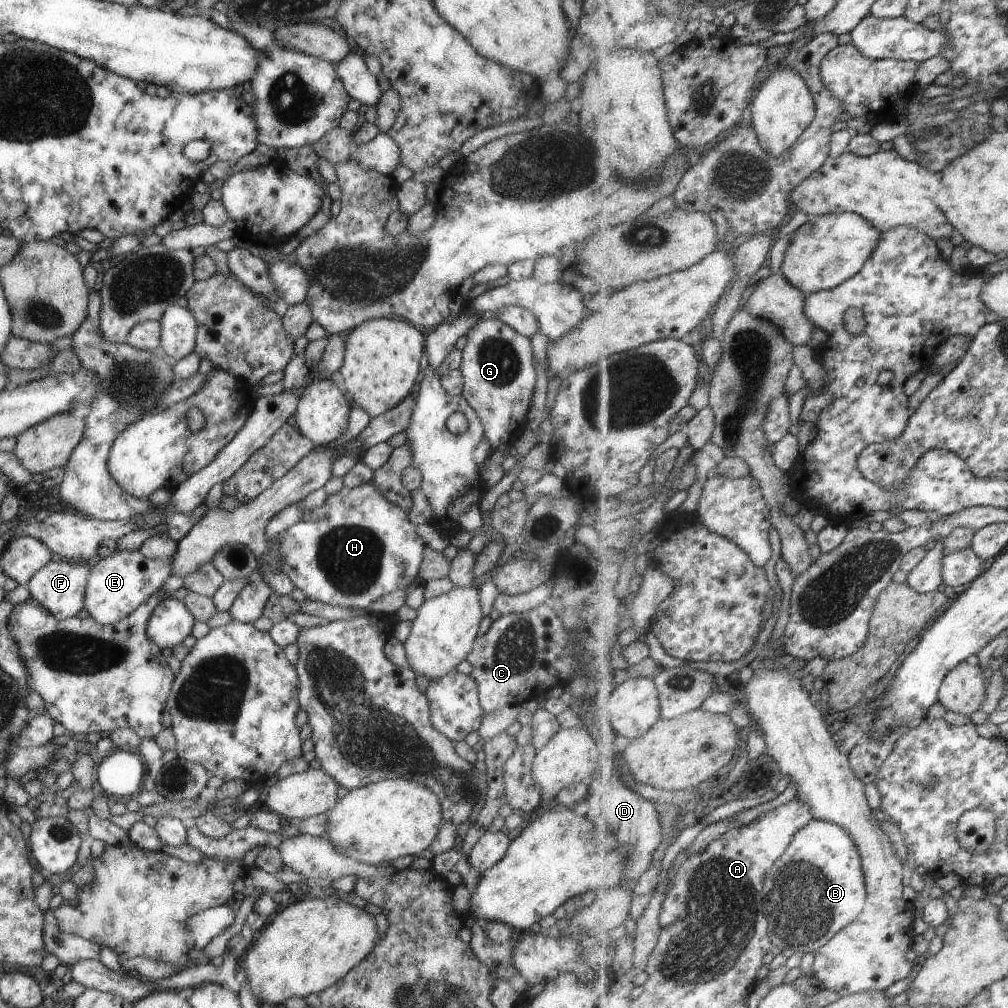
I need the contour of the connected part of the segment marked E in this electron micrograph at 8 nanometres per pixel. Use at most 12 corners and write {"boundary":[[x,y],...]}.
{"boundary":[[116,550],[90,562],[83,608],[113,624],[160,590],[169,559]]}

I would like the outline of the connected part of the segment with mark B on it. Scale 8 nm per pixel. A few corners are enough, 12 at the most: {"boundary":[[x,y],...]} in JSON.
{"boundary":[[811,820],[765,880],[772,944],[816,953],[868,888],[850,833]]}

